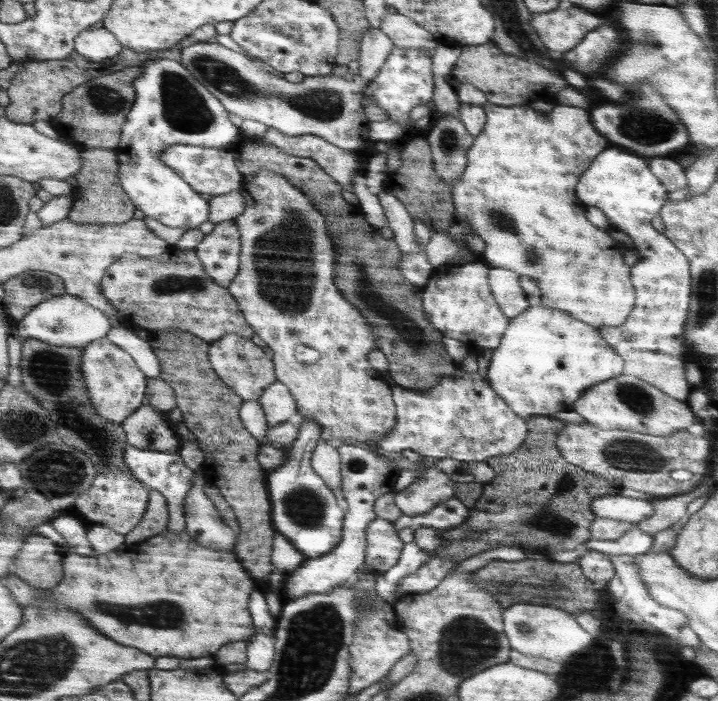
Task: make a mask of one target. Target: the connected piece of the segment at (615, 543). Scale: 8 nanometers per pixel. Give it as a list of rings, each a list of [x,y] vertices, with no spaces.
[[[632,526],[619,539],[602,540],[588,538],[584,542],[586,549],[604,554],[644,554],[652,548],[653,535],[644,533],[638,526]]]

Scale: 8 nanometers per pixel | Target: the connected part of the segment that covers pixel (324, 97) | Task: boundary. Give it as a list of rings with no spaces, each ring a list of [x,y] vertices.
[[[370,25],[370,29],[366,29],[366,33],[361,40],[360,58],[358,60],[360,67],[357,74],[349,70],[343,76],[333,74],[328,76],[305,76],[298,83],[288,82],[284,77],[266,71],[244,54],[232,51],[218,42],[200,41],[184,48],[181,51],[180,62],[198,82],[202,83],[202,86],[206,87],[210,94],[214,95],[214,98],[222,103],[222,106],[229,113],[236,114],[244,120],[262,122],[262,124],[272,126],[272,128],[280,130],[288,136],[308,133],[322,137],[330,144],[342,148],[342,150],[358,152],[370,141],[369,120],[364,112],[363,101],[361,100],[362,92],[376,78],[380,67],[382,67],[394,47],[387,34],[384,34],[378,27]]]

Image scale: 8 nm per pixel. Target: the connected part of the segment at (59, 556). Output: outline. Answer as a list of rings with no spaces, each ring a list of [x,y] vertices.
[[[28,534],[10,570],[30,586],[54,588],[64,577],[64,554],[65,549],[49,538]]]

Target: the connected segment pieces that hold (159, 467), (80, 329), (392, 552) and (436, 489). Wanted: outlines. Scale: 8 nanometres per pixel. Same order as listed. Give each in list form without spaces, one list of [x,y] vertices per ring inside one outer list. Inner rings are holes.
[[[126,444],[124,450],[126,465],[131,468],[134,477],[141,480],[144,484],[148,485],[154,490],[158,490],[162,496],[167,500],[167,508],[169,509],[169,520],[166,531],[168,533],[178,533],[185,530],[185,503],[188,491],[192,489],[193,471],[183,463],[181,455],[178,452],[170,451],[155,451],[148,449],[139,449],[134,446]],[[172,466],[178,466],[176,472],[170,472]]]
[[[64,293],[41,302],[26,317],[20,319],[18,335],[22,342],[35,339],[58,346],[84,347],[90,342],[105,338],[112,330],[110,319],[97,308],[76,295]]]
[[[378,517],[366,527],[365,562],[373,574],[382,575],[398,562],[404,546],[398,532],[391,520]]]
[[[433,466],[423,471],[408,488],[397,492],[394,495],[394,504],[400,508],[403,515],[424,514],[440,501],[452,495],[456,496],[456,483]]]

